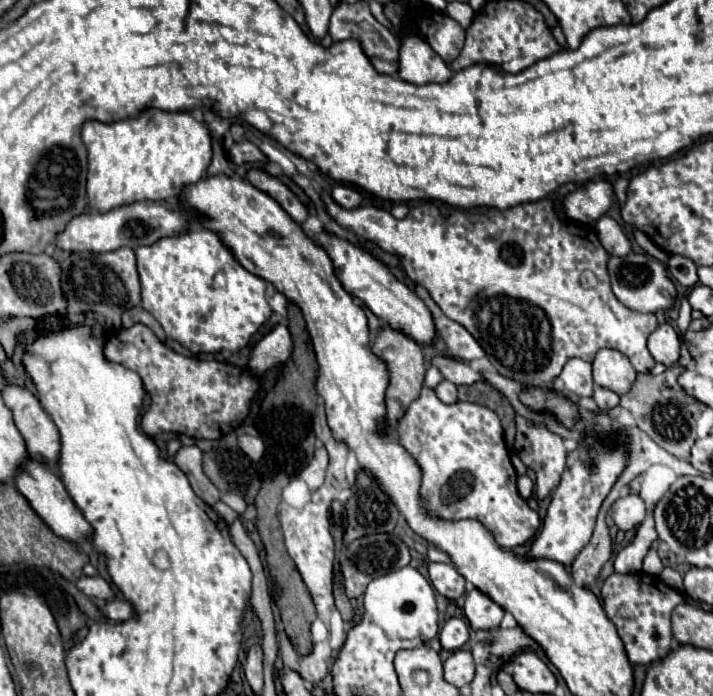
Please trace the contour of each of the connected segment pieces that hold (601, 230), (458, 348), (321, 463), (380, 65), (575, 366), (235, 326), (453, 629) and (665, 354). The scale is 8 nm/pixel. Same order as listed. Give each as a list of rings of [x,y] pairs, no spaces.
[[[608,215],[600,217],[598,223],[596,223],[596,231],[598,231],[598,239],[600,239],[602,247],[610,255],[614,255],[614,257],[626,257],[632,251],[630,241],[626,239],[626,235],[622,233],[620,225],[612,217],[608,217]]]
[[[416,285],[416,295],[420,299],[424,299],[424,303],[430,307],[434,321],[436,321],[436,329],[438,329],[442,341],[446,343],[450,357],[456,357],[456,359],[462,359],[462,361],[472,361],[472,359],[482,359],[486,355],[484,349],[478,345],[478,341],[460,323],[448,319],[440,311],[440,307],[434,303],[430,293],[422,285]]]
[[[324,447],[316,449],[312,461],[308,463],[308,467],[304,467],[304,471],[300,473],[300,477],[308,483],[310,491],[316,491],[322,483],[324,483],[324,473],[328,467],[328,453]]]
[[[340,1],[332,13],[330,19],[330,35],[334,41],[344,41],[344,39],[356,39],[362,43],[364,53],[370,57],[372,65],[376,67],[376,71],[380,73],[388,73],[388,75],[396,75],[398,71],[398,39],[396,35],[384,27],[382,23],[376,21],[376,17],[370,13],[370,7],[366,1],[358,1],[358,3],[346,3]]]
[[[574,357],[564,365],[560,379],[568,393],[574,393],[578,397],[592,397],[592,363]]]
[[[192,227],[188,233],[178,237],[164,237],[154,245],[138,247],[136,259],[142,283],[142,307],[158,319],[166,331],[166,337],[178,341],[192,353],[218,353],[224,349],[240,351],[272,315],[268,297],[276,293],[274,285],[246,271],[236,261],[232,251],[222,243],[222,239],[210,229]]]
[[[452,617],[440,631],[440,643],[446,651],[458,651],[468,641],[468,623],[460,617]]]
[[[668,323],[658,325],[658,329],[648,337],[648,349],[658,363],[666,367],[674,365],[680,359],[680,337]]]

